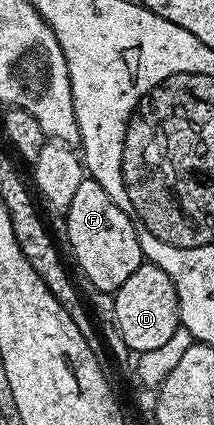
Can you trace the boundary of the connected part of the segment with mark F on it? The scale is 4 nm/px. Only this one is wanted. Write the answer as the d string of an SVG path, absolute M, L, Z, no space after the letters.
M84 177L83 183L77 188L73 196L73 204L65 211L67 218L67 242L75 253L75 262L83 269L83 274L99 290L114 292L137 272L137 268L145 261L143 249L137 240L135 225L129 220L117 204L97 184L95 179Z

